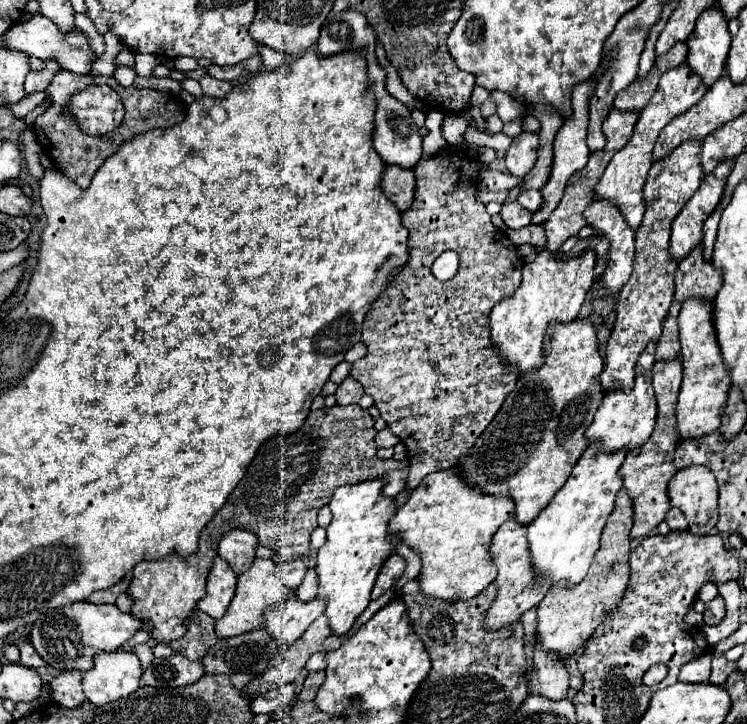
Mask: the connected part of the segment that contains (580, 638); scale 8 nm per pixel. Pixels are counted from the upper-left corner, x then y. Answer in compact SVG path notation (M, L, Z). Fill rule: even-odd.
M624 489L616 495L614 511L608 517L608 523L602 531L600 549L592 561L592 567L584 581L580 581L572 589L554 587L538 605L538 621L536 621L536 643L542 645L544 651L556 651L560 661L574 655L588 637L608 619L608 613L616 609L624 589L628 585L628 553L630 553L630 527L632 527L632 499Z

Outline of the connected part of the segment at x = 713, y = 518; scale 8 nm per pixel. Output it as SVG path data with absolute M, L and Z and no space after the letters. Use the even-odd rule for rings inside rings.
M706 467L680 469L668 483L670 505L678 507L686 521L688 531L694 535L708 535L718 521L718 485Z

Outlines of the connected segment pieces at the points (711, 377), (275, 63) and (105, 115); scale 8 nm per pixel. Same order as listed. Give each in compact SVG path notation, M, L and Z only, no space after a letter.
M688 299L678 315L680 329L680 361L684 367L682 387L676 403L676 433L678 441L704 437L720 427L720 417L730 389L730 377L722 363L722 353L712 329L712 305L704 299Z
M260 47L260 55L262 55L262 63L264 63L264 67L268 71L272 71L272 69L276 69L276 67L280 67L284 63L284 55L278 53L276 49L272 51L268 47Z
M90 85L88 89L72 95L70 113L74 113L84 133L104 135L122 123L124 105L112 87L102 89L98 85Z

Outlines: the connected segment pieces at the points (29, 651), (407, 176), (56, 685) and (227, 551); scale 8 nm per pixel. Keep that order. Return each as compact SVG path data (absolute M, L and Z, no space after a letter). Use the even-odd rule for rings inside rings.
M20 640L17 643L18 649L20 649L20 663L28 665L28 667L42 667L44 661L40 661L36 649L32 649L32 645L25 640Z
M384 165L380 189L398 207L398 211L406 211L414 199L414 171Z
M62 671L50 681L54 701L64 707L78 707L86 697L82 693L82 673L80 671Z
M232 529L224 533L220 545L218 545L218 555L234 569L234 573L244 573L254 557L256 557L256 535L246 529Z

